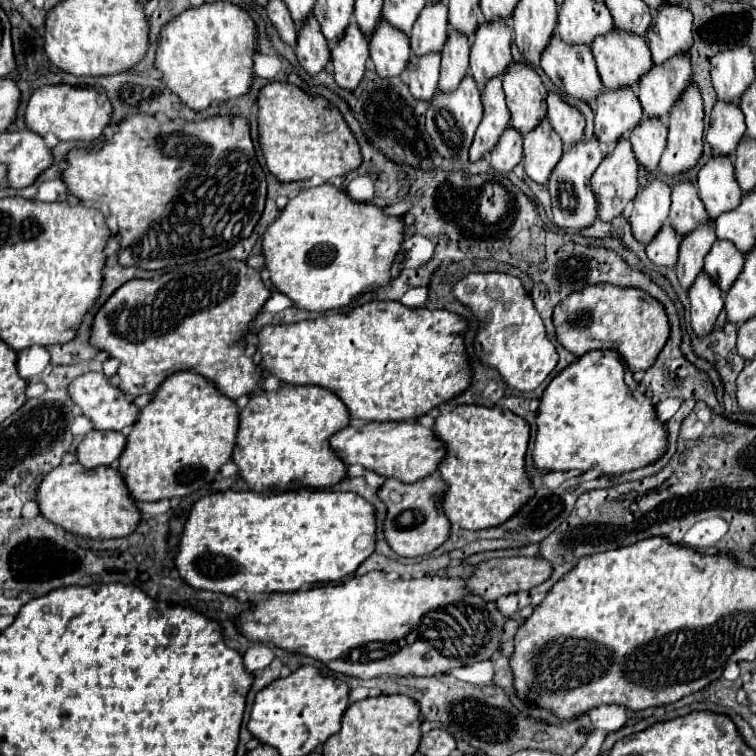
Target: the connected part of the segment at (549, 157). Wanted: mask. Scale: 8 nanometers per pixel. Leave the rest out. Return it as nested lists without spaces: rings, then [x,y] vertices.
[[[541,120],[531,132],[523,136],[523,164],[529,178],[539,184],[547,184],[551,168],[555,168],[563,152],[559,134],[551,128],[549,120]]]

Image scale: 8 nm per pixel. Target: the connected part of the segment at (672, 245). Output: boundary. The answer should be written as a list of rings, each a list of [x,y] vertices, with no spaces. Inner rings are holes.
[[[663,224],[659,234],[653,236],[651,244],[647,244],[647,256],[657,266],[675,266],[677,250],[679,250],[679,234],[671,224]]]

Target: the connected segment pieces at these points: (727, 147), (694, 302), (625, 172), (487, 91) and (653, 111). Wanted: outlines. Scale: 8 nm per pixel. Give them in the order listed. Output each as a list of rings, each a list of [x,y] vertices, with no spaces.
[[[717,102],[711,112],[707,142],[715,154],[733,154],[745,134],[743,112],[737,102]]]
[[[701,272],[697,280],[691,284],[689,300],[693,330],[701,336],[709,334],[719,312],[723,310],[723,296],[717,282],[711,276],[707,276],[707,272]]]
[[[619,138],[615,150],[603,158],[591,176],[591,188],[597,198],[597,214],[609,222],[623,212],[629,200],[639,190],[637,184],[637,158],[627,138]]]
[[[501,76],[491,78],[481,94],[483,102],[483,120],[475,132],[473,144],[469,148],[469,160],[475,162],[483,158],[499,140],[503,128],[509,126],[509,110],[505,104],[505,92],[501,88]]]
[[[689,52],[677,54],[663,64],[653,64],[637,84],[637,94],[647,116],[663,116],[667,120],[671,104],[681,96],[691,80]]]

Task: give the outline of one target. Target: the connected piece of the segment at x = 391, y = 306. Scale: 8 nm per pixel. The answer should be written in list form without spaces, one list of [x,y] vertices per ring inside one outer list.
[[[385,300],[385,302],[367,302],[363,306],[357,306],[349,312],[331,312],[325,316],[317,316],[313,320],[303,320],[303,322],[293,322],[293,324],[277,324],[277,326],[265,326],[257,336],[259,336],[259,346],[257,350],[263,356],[263,364],[267,366],[265,370],[269,374],[275,374],[287,384],[313,384],[313,386],[323,386],[331,392],[335,392],[349,408],[351,418],[361,418],[361,420],[377,420],[377,422],[403,422],[403,420],[417,420],[419,416],[431,412],[433,408],[449,402],[451,398],[463,394],[467,386],[471,384],[473,370],[469,364],[469,354],[465,348],[463,332],[467,330],[469,322],[449,310],[429,310],[429,308],[407,308],[401,302]]]

